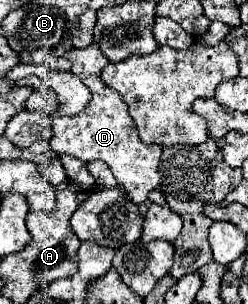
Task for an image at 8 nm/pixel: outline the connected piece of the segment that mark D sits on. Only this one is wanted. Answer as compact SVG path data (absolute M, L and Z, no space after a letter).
M92 43L84 49L72 49L70 53L66 53L66 59L72 63L72 73L78 75L86 87L92 93L92 99L88 101L86 109L78 115L72 117L64 117L60 113L54 115L54 135L50 139L52 149L58 155L72 155L78 157L82 161L96 161L102 159L114 173L114 177L118 179L118 183L122 185L122 189L130 195L130 199L136 205L142 205L148 197L148 193L152 189L158 187L160 183L160 173L158 173L158 163L160 163L160 155L162 155L162 147L158 145L144 145L140 143L138 131L134 127L134 121L128 113L126 103L122 101L122 97L106 87L100 79L102 69L110 63L102 51Z

